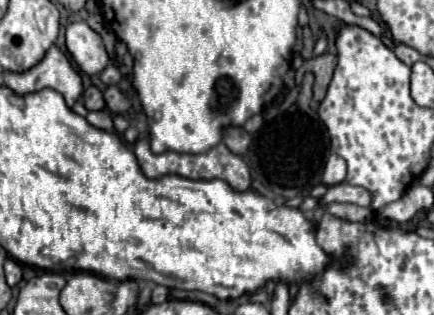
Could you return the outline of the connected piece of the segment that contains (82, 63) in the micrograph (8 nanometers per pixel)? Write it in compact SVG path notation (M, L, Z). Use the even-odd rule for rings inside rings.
M83 20L67 26L65 44L71 58L85 74L99 74L109 64L109 56L101 36Z

